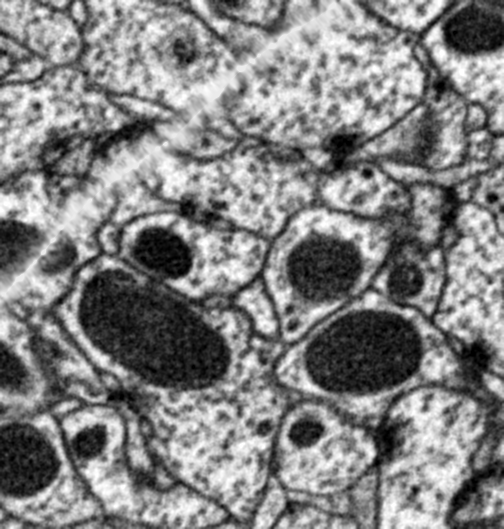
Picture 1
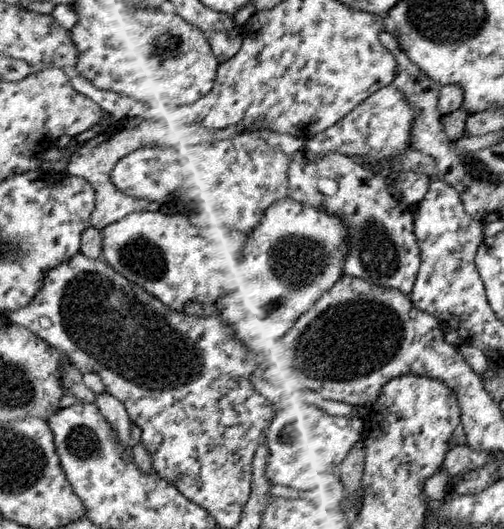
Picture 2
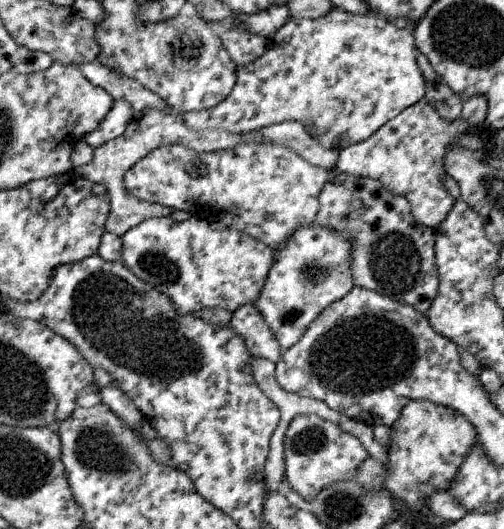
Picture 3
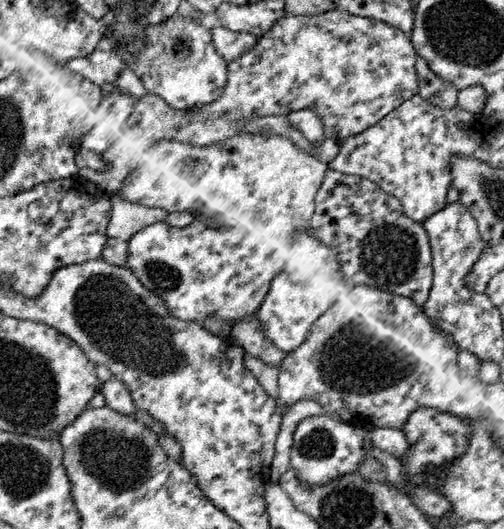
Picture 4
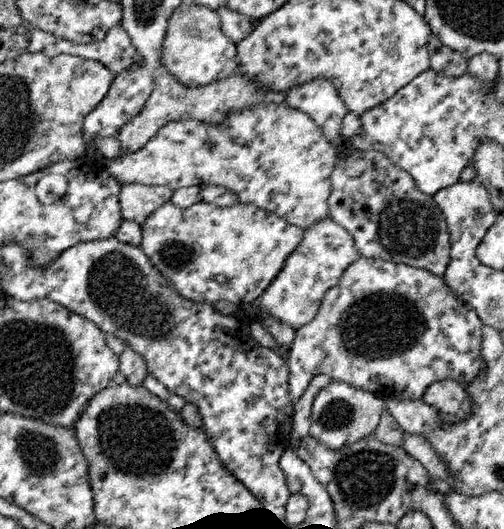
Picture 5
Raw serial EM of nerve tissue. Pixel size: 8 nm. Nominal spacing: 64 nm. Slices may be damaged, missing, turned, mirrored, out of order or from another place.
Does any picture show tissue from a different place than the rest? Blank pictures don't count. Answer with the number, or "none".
none

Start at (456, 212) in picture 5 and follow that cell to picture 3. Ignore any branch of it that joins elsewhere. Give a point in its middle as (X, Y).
(464, 309)

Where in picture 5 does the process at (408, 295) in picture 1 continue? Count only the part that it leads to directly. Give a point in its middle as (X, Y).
(389, 218)

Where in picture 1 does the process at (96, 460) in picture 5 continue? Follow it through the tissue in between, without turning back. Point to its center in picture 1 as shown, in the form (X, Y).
(96, 434)

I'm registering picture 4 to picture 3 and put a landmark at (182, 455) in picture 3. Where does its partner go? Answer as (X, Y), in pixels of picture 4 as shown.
(186, 458)

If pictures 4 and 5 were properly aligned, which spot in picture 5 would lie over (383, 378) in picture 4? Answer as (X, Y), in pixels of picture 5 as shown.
(397, 348)

